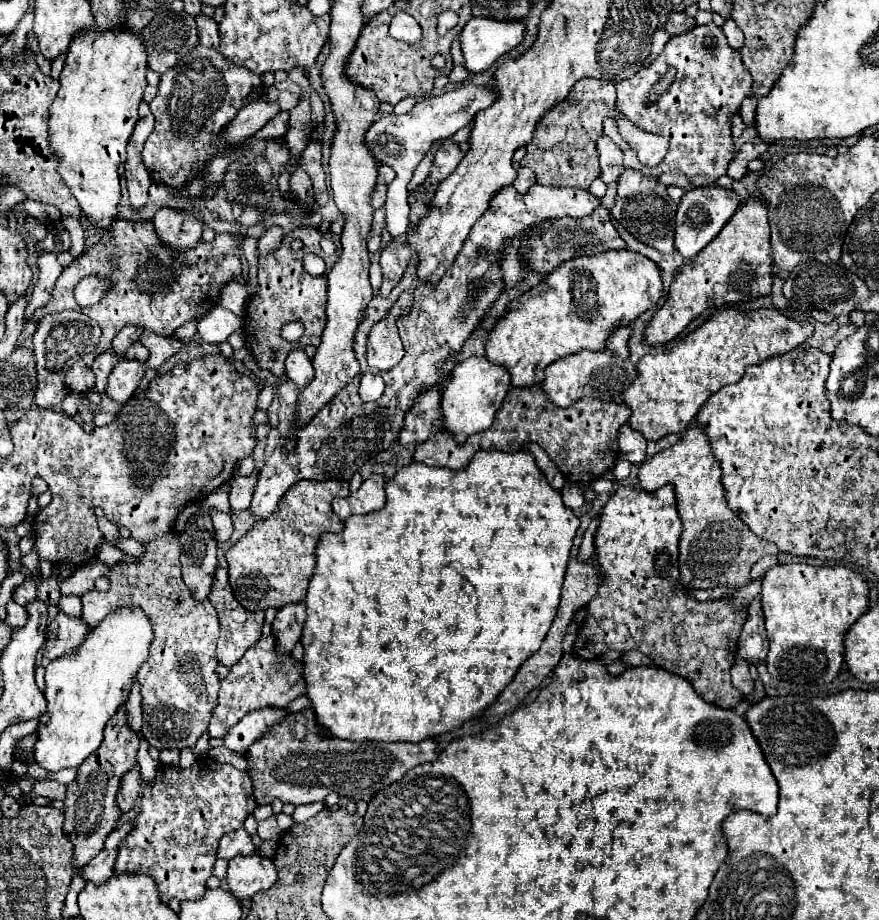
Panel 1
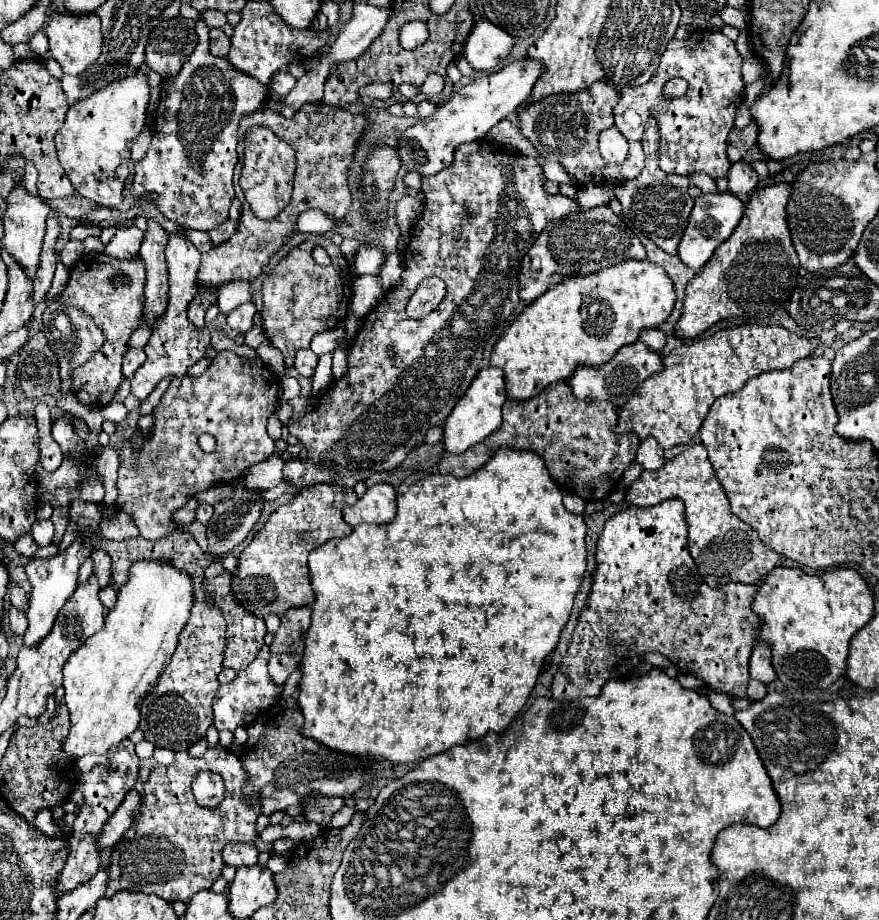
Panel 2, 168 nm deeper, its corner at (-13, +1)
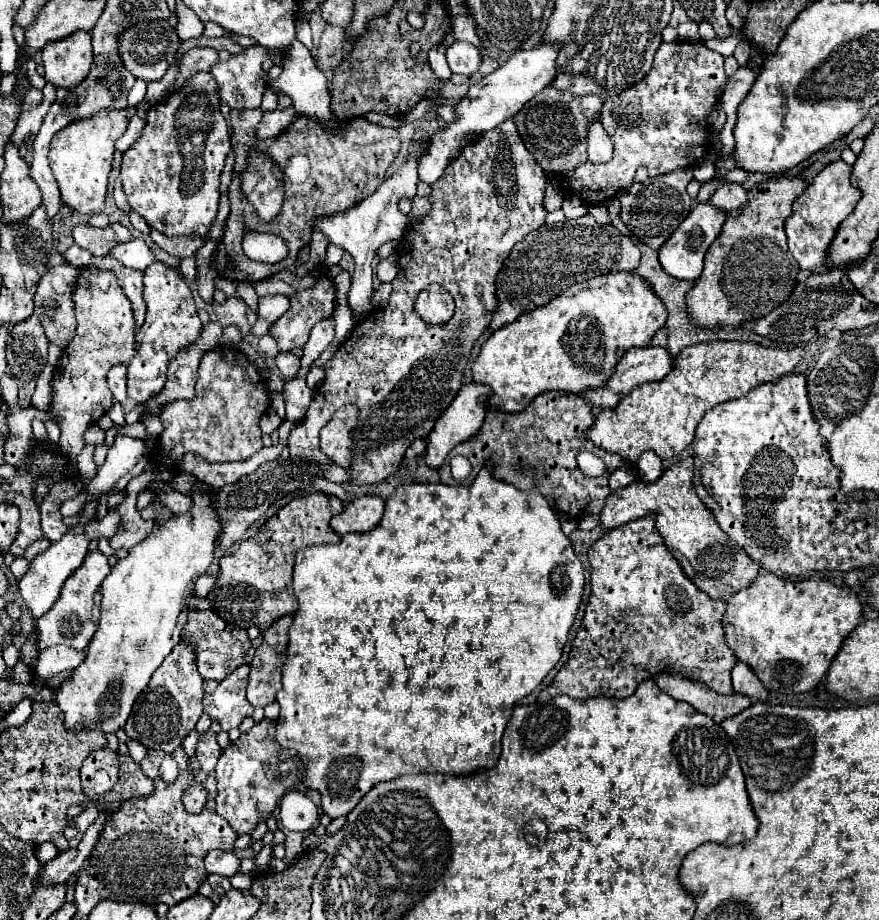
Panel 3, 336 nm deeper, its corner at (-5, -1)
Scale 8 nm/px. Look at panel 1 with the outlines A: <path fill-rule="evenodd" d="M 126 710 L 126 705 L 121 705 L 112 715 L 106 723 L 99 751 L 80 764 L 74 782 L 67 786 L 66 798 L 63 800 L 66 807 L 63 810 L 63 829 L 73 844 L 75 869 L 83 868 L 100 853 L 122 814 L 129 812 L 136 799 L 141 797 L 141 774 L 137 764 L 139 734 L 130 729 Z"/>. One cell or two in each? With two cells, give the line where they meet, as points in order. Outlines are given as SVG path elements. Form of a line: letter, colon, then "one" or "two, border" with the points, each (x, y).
A: two, border (136, 763), (120, 777), (116, 802), (123, 812)

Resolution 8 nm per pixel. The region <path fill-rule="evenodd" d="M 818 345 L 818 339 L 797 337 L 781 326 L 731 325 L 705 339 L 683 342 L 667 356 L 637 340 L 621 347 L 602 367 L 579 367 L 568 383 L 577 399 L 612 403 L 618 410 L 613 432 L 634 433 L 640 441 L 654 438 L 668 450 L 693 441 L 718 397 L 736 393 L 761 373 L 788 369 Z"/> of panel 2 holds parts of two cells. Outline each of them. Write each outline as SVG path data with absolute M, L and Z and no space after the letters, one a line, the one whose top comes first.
M760 324L731 325L725 329L717 330L705 339L699 341L683 342L662 356L663 371L654 373L643 381L638 394L631 397L621 409L618 410L618 421L613 428L616 434L634 433L643 441L645 438L654 438L659 446L668 450L675 445L688 444L698 435L701 424L705 421L713 402L722 395L736 393L743 386L761 373L775 370L785 370L804 357L809 357L819 345L818 339L806 339L791 334L781 326L764 326Z
M637 340L632 345L621 347L617 354L602 367L579 367L573 373L573 377L568 379L568 383L573 390L573 396L584 401L605 401L612 403L616 410L621 409L631 397L638 394L638 388L647 377L663 371L664 363L660 352L655 352Z

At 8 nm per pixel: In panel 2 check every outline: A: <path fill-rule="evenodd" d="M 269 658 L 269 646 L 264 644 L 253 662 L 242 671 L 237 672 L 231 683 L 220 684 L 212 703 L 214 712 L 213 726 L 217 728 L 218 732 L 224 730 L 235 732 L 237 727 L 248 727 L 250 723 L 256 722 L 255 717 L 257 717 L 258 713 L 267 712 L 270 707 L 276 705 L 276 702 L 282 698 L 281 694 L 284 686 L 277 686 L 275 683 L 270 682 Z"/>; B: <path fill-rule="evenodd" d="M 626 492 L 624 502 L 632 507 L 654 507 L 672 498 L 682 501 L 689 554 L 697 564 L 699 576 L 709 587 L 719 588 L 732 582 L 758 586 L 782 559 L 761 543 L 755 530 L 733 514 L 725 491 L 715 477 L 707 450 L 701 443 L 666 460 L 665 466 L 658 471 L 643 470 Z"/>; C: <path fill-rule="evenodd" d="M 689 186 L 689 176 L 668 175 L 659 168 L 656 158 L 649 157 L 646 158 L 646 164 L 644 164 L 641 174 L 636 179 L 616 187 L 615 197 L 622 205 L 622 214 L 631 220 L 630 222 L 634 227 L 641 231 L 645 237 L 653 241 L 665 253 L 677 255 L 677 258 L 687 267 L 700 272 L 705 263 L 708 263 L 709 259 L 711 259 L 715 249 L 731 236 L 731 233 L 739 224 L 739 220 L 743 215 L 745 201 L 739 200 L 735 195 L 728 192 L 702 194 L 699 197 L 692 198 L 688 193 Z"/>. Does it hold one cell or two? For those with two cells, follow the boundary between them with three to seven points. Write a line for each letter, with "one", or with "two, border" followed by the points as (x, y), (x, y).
A: one
B: one
C: two, border (694, 198), (687, 224), (676, 246), (677, 254)

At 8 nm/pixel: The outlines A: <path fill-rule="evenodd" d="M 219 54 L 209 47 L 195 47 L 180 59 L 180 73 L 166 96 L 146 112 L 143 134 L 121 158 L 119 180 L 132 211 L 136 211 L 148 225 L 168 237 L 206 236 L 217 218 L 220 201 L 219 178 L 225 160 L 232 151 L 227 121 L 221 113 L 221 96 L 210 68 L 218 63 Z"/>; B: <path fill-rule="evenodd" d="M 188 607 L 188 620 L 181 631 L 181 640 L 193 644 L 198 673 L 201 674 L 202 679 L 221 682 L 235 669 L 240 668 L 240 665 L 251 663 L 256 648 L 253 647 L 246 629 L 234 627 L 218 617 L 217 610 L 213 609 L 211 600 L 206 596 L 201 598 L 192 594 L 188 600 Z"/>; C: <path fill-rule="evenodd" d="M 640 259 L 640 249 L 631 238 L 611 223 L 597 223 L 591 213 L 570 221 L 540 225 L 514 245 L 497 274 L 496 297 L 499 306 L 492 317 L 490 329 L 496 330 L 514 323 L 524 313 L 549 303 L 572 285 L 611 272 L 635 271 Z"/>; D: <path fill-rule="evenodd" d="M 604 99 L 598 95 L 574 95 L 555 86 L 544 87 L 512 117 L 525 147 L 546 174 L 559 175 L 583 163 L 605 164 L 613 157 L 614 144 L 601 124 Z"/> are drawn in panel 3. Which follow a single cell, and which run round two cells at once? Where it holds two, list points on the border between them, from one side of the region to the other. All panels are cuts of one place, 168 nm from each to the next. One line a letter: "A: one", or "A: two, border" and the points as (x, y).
A: two, border (208, 71), (197, 71), (186, 79), (180, 88), (167, 94)
B: one
C: one
D: two, border (599, 120), (595, 120), (587, 129), (585, 139), (588, 161)

